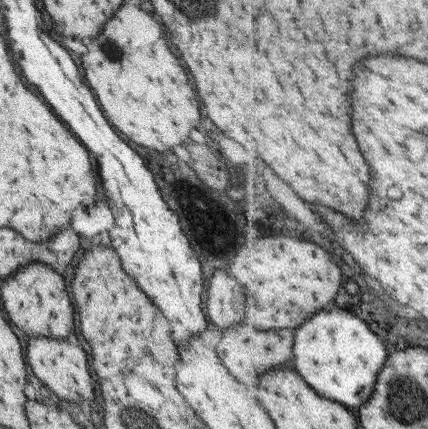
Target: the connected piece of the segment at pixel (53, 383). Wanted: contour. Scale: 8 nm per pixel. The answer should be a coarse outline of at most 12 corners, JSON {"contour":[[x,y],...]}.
{"contour":[[67,338],[28,339],[33,376],[67,402],[93,402],[87,354]]}

